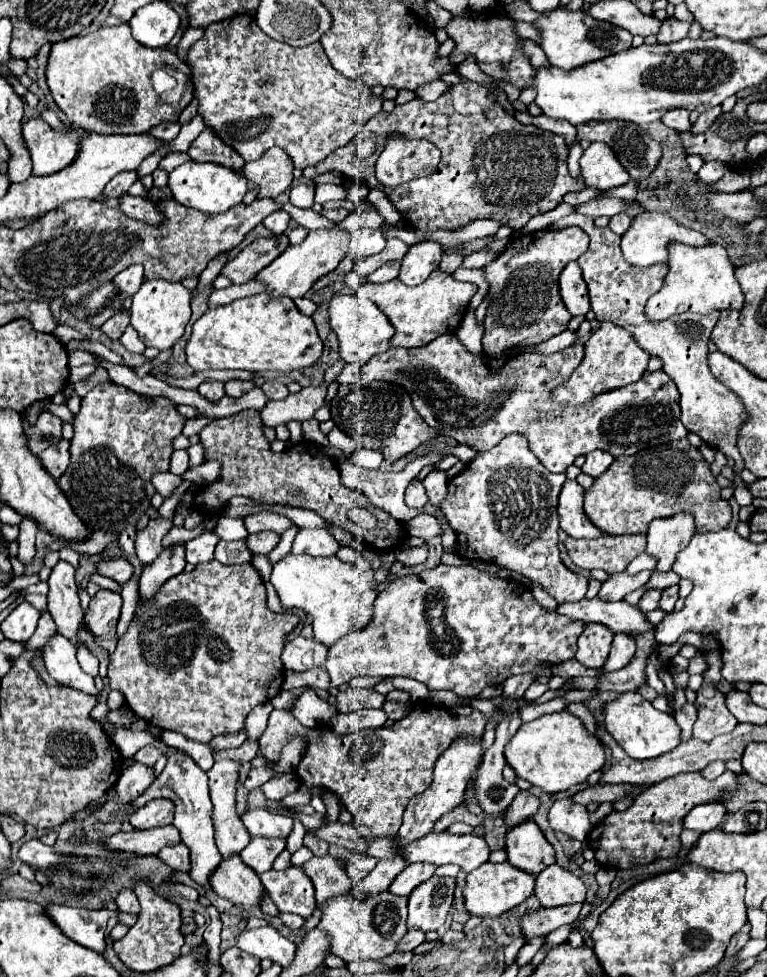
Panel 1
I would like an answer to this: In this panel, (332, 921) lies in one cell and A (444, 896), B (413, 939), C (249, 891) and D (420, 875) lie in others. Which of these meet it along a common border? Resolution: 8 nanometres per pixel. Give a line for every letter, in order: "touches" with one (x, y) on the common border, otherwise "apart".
A: touches (407, 912)
B: touches (401, 939)
C: apart
D: touches (396, 895)

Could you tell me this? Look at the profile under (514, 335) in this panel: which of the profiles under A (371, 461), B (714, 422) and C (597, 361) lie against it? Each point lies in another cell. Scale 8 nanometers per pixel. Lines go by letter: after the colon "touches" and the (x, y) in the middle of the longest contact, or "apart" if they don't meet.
A: apart
B: touches (582, 230)
C: apart

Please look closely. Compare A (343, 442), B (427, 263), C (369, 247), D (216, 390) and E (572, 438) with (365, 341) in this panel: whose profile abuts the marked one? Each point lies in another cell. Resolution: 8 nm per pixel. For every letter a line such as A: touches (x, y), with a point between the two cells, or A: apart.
A: apart
B: apart
C: apart
D: apart
E: touches (369, 360)

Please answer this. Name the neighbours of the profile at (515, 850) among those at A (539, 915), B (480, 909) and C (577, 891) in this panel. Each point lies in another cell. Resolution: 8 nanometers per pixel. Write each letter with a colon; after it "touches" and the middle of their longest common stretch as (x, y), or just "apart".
A: apart
B: touches (520, 868)
C: touches (545, 868)

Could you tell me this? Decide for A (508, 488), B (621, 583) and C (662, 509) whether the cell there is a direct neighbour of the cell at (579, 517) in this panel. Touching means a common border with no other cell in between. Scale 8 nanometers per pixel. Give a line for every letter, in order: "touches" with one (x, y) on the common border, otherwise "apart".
A: touches (557, 503)
B: apart
C: touches (587, 515)

